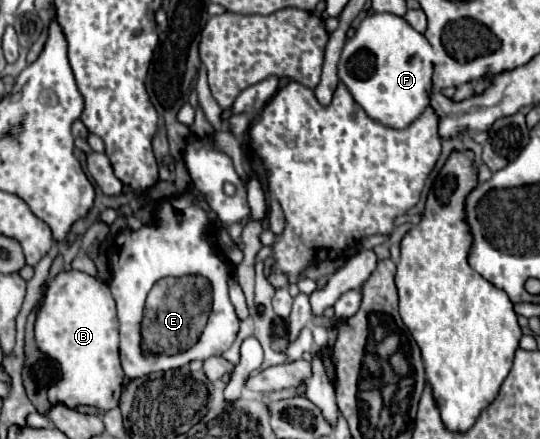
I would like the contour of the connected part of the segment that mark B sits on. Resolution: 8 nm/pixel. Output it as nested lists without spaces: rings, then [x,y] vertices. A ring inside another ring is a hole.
[[[63,270],[53,280],[47,280],[43,284],[43,302],[37,310],[35,318],[35,342],[37,348],[59,362],[61,366],[61,378],[53,386],[49,386],[47,396],[49,402],[77,408],[77,406],[95,406],[101,410],[111,410],[119,406],[119,398],[124,388],[125,378],[119,358],[119,322],[117,322],[117,310],[115,300],[111,296],[111,290],[101,280],[75,272],[75,270]]]

